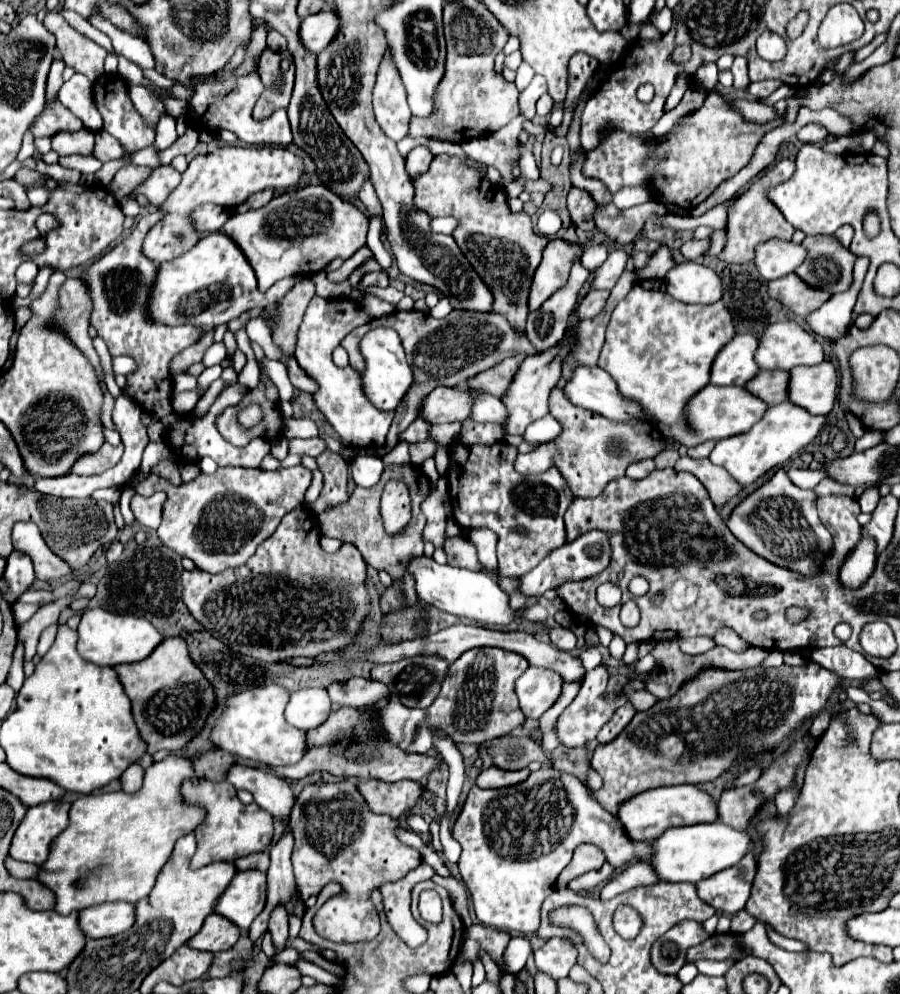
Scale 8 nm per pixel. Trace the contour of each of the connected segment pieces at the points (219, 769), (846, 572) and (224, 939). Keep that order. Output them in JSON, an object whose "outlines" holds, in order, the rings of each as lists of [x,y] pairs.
{"outlines":[[[[207,752],[205,756],[195,760],[195,772],[209,780],[223,780],[227,766],[231,766],[233,762],[233,756],[227,752]]],[[[863,538],[841,566],[841,584],[849,590],[861,588],[875,572],[875,542]]],[[[211,914],[207,916],[207,922],[203,924],[203,928],[191,938],[191,948],[197,950],[207,950],[207,952],[221,952],[221,950],[229,950],[235,946],[235,942],[239,940],[241,930],[239,926],[235,926],[231,920],[227,920],[221,914]]]]}

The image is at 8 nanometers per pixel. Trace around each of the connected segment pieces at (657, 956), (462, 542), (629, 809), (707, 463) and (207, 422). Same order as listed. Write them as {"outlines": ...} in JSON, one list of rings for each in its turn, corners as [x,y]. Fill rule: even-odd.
{"outlines":[[[[683,920],[677,926],[673,926],[669,932],[665,932],[661,938],[655,940],[651,948],[651,962],[657,968],[657,972],[669,976],[677,974],[677,970],[687,962],[685,954],[691,946],[701,944],[707,940],[709,934],[703,930],[699,922]]],[[[453,536],[445,542],[445,554],[451,566],[467,568],[467,570],[485,570],[477,556],[477,546],[465,536]]],[[[669,786],[659,790],[649,790],[643,794],[637,794],[635,798],[627,800],[623,808],[619,808],[619,818],[631,838],[637,840],[657,840],[665,830],[677,828],[677,826],[693,826],[699,822],[715,822],[719,818],[717,802],[713,796],[703,792],[697,786]]],[[[681,456],[675,468],[689,470],[691,474],[695,474],[699,482],[707,488],[715,508],[723,508],[731,498],[739,496],[743,490],[743,486],[739,486],[739,482],[735,482],[735,478],[727,474],[727,470],[723,470],[721,466],[715,466],[709,458],[695,460],[691,456]]],[[[233,384],[233,386],[229,386],[223,394],[219,394],[219,398],[213,402],[213,406],[207,410],[207,414],[203,414],[203,416],[181,414],[181,418],[177,418],[177,422],[169,428],[165,440],[167,440],[167,444],[173,448],[173,452],[179,456],[179,462],[195,464],[195,462],[199,462],[201,458],[209,456],[209,458],[213,458],[213,460],[219,464],[219,467],[241,466],[241,468],[259,468],[263,456],[269,454],[269,442],[267,442],[265,438],[253,438],[245,448],[237,448],[237,446],[231,446],[231,444],[227,444],[227,442],[223,442],[221,436],[217,434],[215,426],[213,426],[213,422],[215,422],[217,414],[221,412],[221,408],[239,404],[247,392],[249,392],[249,390],[247,390],[245,386]]]]}

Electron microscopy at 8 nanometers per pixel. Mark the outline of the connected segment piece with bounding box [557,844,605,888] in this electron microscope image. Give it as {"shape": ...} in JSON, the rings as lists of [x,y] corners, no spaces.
{"shape":[[[581,844],[575,848],[573,852],[573,860],[567,864],[567,868],[559,874],[557,878],[557,886],[559,888],[565,888],[571,880],[575,880],[577,876],[589,872],[589,870],[595,870],[603,864],[603,850],[595,844]]]}

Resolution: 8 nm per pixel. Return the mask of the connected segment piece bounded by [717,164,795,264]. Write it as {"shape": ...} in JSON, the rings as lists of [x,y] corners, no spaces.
{"shape":[[[775,164],[773,170],[765,172],[759,180],[755,180],[745,192],[741,192],[739,196],[739,204],[735,204],[729,210],[729,222],[727,222],[727,240],[725,240],[725,248],[723,252],[717,256],[719,260],[727,262],[727,264],[747,264],[753,262],[753,252],[759,244],[771,240],[771,238],[783,238],[783,240],[791,240],[795,228],[783,218],[783,214],[779,212],[779,208],[773,206],[773,202],[767,198],[769,196],[769,188],[777,186],[779,182],[785,182],[787,178],[791,178],[795,174],[795,164]]]}

